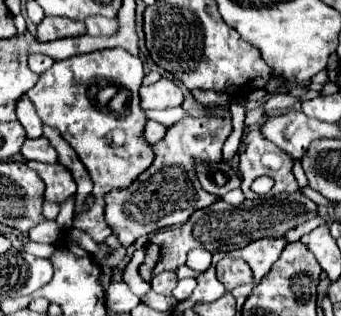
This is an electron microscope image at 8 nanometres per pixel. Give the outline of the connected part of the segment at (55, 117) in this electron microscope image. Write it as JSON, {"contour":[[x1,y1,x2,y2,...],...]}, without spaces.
{"contour":[[116,47,56,61,26,93,42,123,58,129,90,171,96,203,88,213,74,215,74,227,86,231,96,243,102,243,108,235,112,235,110,227,104,223,104,195,112,189,130,185,130,181,134,181,134,177,148,169,154,161,150,145,142,137,146,123,138,97,142,77,142,61]]}

